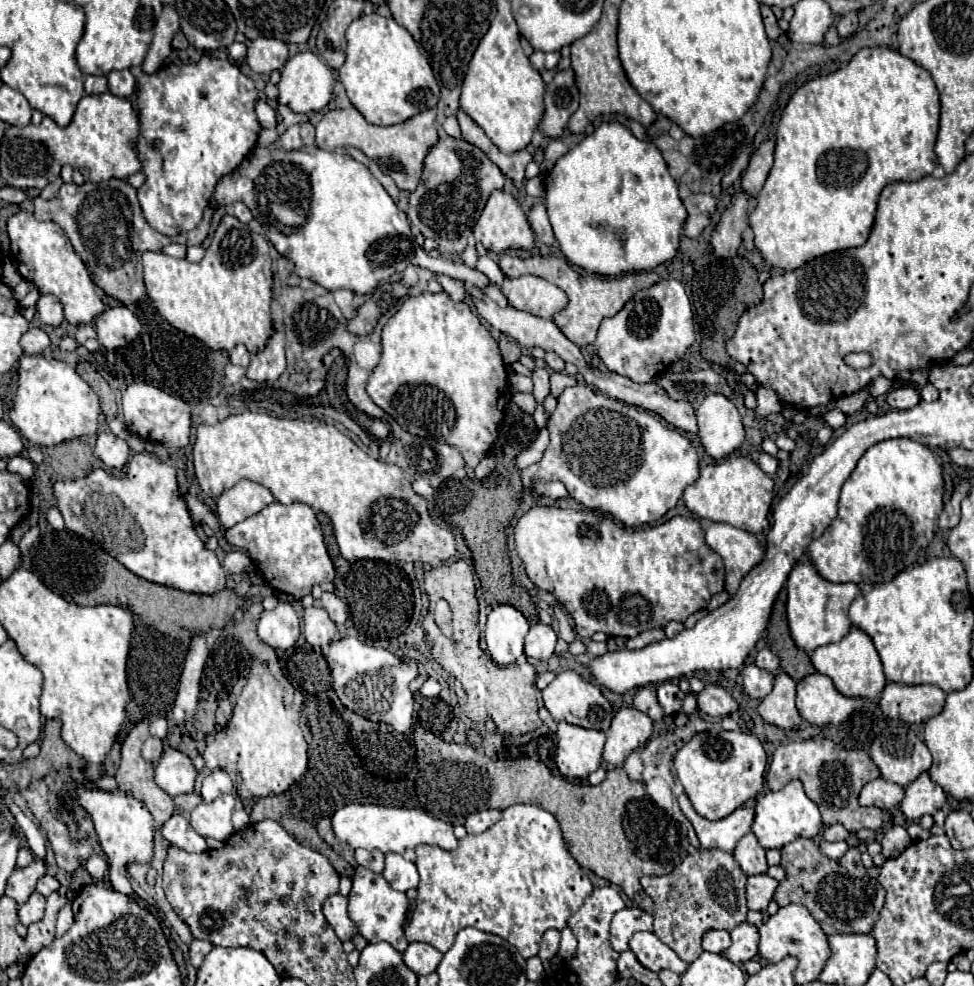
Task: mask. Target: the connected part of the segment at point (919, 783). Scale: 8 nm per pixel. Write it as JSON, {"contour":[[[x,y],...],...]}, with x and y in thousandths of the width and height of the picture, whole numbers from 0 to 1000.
{"contour":[[[946,784],[935,796],[929,798],[929,808],[923,814],[925,825],[931,833],[941,833],[950,825],[964,823],[972,812],[970,802],[954,790],[954,784]]]}

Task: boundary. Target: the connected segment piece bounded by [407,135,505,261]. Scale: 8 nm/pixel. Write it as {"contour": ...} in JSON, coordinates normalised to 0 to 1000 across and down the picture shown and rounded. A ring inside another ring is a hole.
{"contour":[[[453,137],[449,147],[445,147],[436,159],[430,190],[420,198],[418,220],[436,240],[447,242],[453,261],[471,265],[471,259],[477,255],[486,236],[486,228],[490,226],[490,220],[494,220],[498,204],[502,202],[504,194],[516,192],[516,188],[518,177],[494,151],[477,141]]]}

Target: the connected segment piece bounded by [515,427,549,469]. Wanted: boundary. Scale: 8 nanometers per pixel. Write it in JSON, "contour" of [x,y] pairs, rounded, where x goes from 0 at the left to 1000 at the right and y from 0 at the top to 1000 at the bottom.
{"contour":[[[560,433],[560,435],[555,435],[555,437],[551,439],[549,447],[529,463],[531,476],[539,476],[539,474],[543,474],[543,472],[555,468],[555,463],[557,463],[557,459],[560,459],[562,451],[564,451],[564,437],[562,437],[562,433]]]}

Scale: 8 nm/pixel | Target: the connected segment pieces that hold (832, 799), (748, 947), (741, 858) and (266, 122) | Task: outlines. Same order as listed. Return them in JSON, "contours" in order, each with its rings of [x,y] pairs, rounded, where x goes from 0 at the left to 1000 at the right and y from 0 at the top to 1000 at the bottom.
{"contours":[[[[831,749],[800,756],[792,770],[787,782],[787,796],[792,802],[800,802],[810,792],[820,790],[826,798],[829,808],[841,818],[845,837],[863,835],[870,843],[878,845],[882,841],[900,843],[907,837],[907,823],[900,818],[884,818],[880,808],[888,794],[902,788],[902,780],[888,762],[866,760],[851,749]]],[[[761,936],[751,944],[751,958],[740,967],[746,975],[765,977],[777,969],[779,944],[769,936]]],[[[767,845],[765,849],[761,849],[761,853],[757,855],[753,867],[755,867],[755,873],[759,875],[759,879],[763,881],[763,885],[767,889],[787,885],[785,861],[777,855],[777,849],[773,845]]],[[[264,100],[262,115],[264,115],[266,125],[268,125],[272,131],[282,131],[282,127],[284,127],[284,117],[282,117],[280,109],[272,104],[272,100]]]]}

